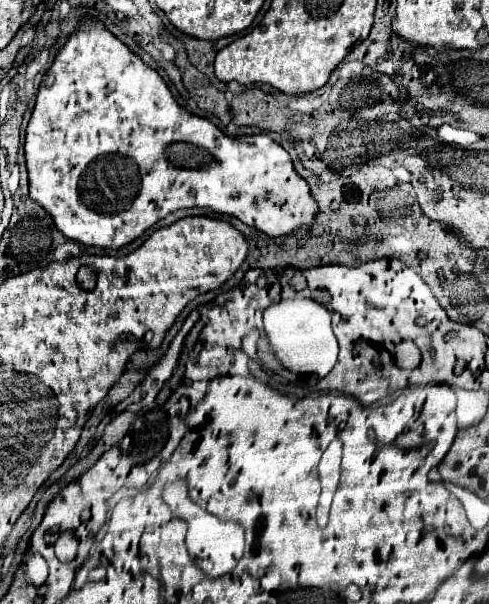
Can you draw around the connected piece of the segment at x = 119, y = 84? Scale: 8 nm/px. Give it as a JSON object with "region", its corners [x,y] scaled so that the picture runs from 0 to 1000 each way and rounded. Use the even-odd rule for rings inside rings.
{"region":[[[176,31],[168,38],[168,45],[135,68],[135,75],[115,91],[102,118],[90,124],[82,151],[78,151],[74,177],[65,184],[65,194],[61,194],[61,204],[57,204],[57,214],[53,214],[53,240],[49,240],[49,247],[53,247],[53,273],[57,273],[57,293],[61,293],[61,326],[70,333],[78,333],[106,356],[119,382],[131,386],[139,396],[147,396],[155,402],[204,409],[204,412],[245,412],[245,409],[270,402],[274,396],[282,396],[299,379],[319,373],[344,353],[352,353],[360,346],[380,346],[380,343],[425,343],[434,349],[474,356],[474,359],[499,366],[503,373],[540,382],[552,392],[585,392],[585,389],[593,389],[597,382],[605,382],[613,376],[630,379],[642,369],[642,359],[650,356],[650,336],[638,329],[630,300],[618,296],[605,286],[605,280],[597,273],[597,260],[589,257],[589,250],[577,240],[569,240],[548,224],[507,224],[507,227],[483,227],[479,230],[479,227],[458,224],[425,197],[389,190],[384,184],[376,184],[356,167],[352,154],[344,151],[344,141],[335,137],[335,131],[311,111],[303,111],[249,68],[241,68],[209,38],[184,35],[184,31]],[[352,237],[401,237],[401,240],[417,243],[429,257],[438,257],[438,270],[413,273],[413,276],[397,276],[397,280],[389,280],[380,273],[368,273],[368,270],[352,270],[344,263],[344,243]]]}

